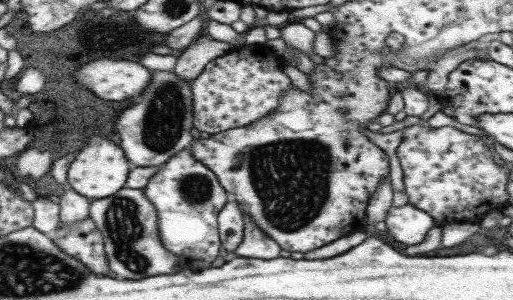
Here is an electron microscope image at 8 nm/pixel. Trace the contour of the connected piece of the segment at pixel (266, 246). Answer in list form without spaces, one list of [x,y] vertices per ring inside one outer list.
[[[246,214],[244,216],[244,237],[236,248],[238,257],[258,258],[262,260],[272,260],[280,257],[282,249],[280,245],[266,236]]]

